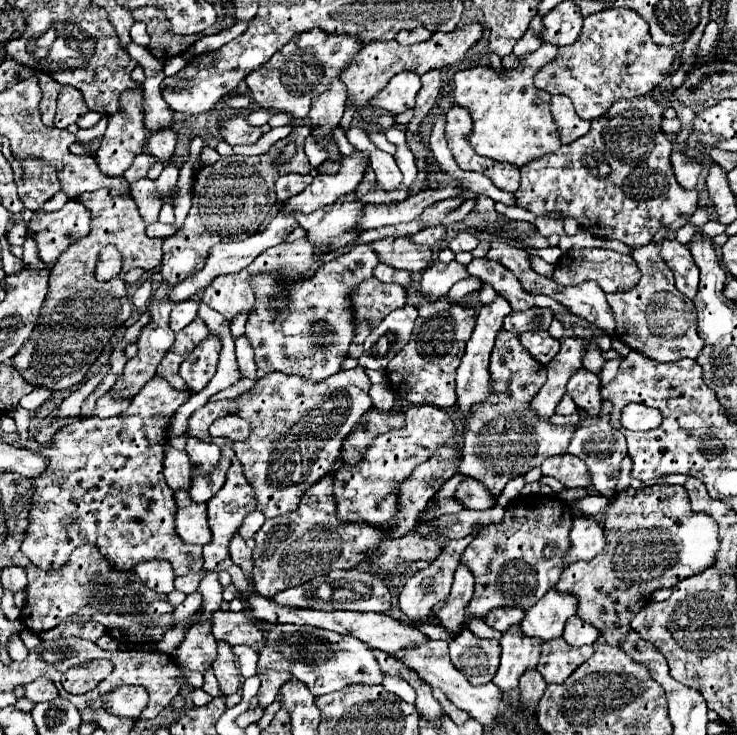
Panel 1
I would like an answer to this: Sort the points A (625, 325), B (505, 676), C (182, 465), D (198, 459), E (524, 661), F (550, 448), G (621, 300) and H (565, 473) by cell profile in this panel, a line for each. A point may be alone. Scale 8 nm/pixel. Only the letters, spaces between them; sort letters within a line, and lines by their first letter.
A G
B E
C
D
F
H

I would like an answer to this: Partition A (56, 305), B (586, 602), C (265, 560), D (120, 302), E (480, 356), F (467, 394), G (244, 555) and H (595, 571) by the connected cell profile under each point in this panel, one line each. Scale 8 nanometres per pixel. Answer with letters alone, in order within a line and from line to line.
A D
B H
C
E F
G

